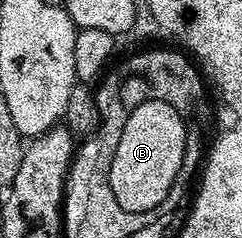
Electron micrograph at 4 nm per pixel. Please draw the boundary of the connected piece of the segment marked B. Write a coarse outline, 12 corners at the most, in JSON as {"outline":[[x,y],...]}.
{"outline":[[165,101],[130,111],[111,193],[131,213],[166,197],[186,120]]}

